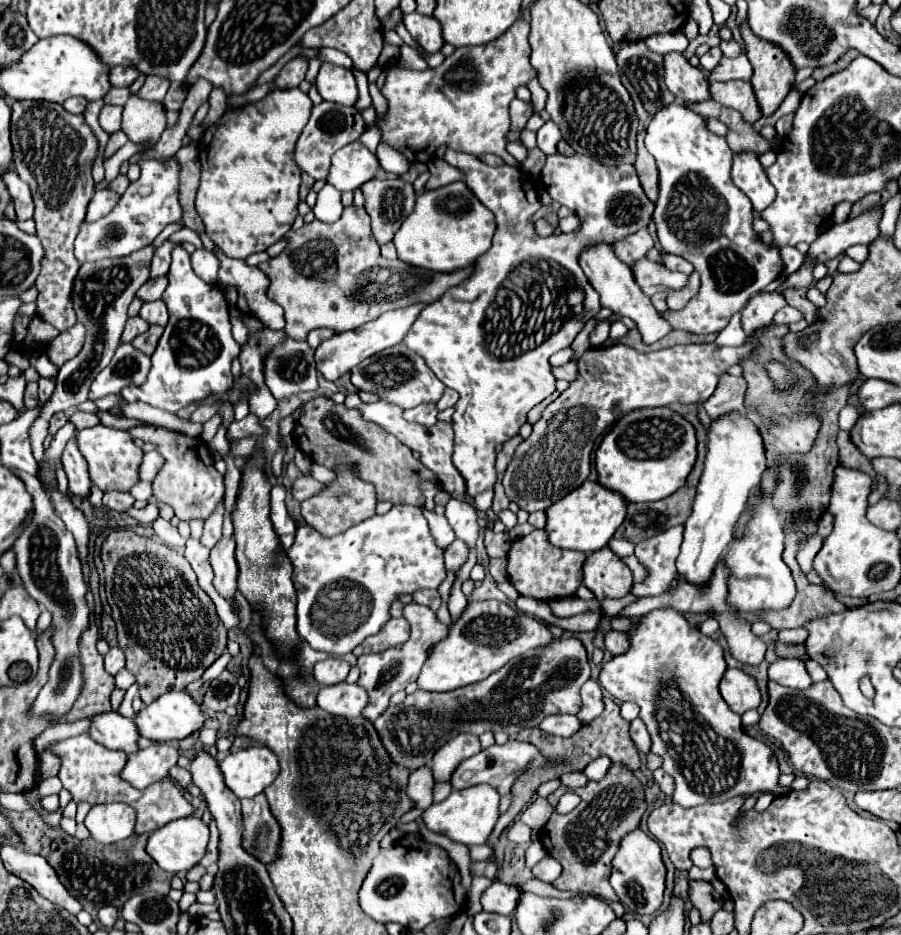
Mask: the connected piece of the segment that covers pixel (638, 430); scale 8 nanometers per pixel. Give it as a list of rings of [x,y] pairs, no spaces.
[[[668,407],[636,409],[624,415],[602,439],[596,449],[594,465],[598,483],[624,495],[628,503],[658,501],[684,485],[696,461],[696,435],[692,425]]]

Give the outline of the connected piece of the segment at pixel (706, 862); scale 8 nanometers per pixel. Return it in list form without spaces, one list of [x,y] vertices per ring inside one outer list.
[[[700,847],[700,849],[692,851],[692,853],[690,853],[690,859],[692,859],[692,863],[694,863],[696,867],[700,867],[700,869],[712,867],[712,859],[710,859],[710,851],[708,851],[708,849],[704,849],[704,847]]]

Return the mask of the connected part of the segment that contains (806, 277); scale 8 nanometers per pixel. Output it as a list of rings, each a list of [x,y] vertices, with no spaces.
[[[808,261],[808,265],[802,265],[798,271],[794,271],[792,275],[788,275],[786,283],[778,291],[784,291],[786,287],[810,287],[810,283],[814,281],[812,269],[814,269],[814,265]]]

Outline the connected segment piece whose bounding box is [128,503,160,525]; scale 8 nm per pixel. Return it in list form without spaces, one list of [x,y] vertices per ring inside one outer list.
[[[148,503],[148,507],[144,507],[144,509],[132,509],[132,511],[128,511],[134,519],[138,519],[140,523],[144,523],[144,525],[150,525],[150,523],[154,523],[154,519],[156,517],[160,517],[160,509],[158,509],[158,505],[156,503]]]

